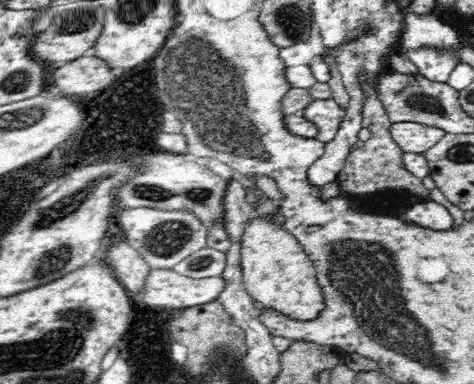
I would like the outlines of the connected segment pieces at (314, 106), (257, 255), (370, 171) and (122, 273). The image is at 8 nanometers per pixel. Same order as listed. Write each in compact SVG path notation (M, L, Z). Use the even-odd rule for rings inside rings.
M333 98L312 100L304 110L303 116L318 126L316 140L325 143L330 142L336 136L340 122L347 113Z
M252 215L241 238L242 280L248 294L265 308L273 308L292 320L314 320L326 308L322 287L318 283L316 269L305 248L296 237L278 224L271 223L268 217Z
M360 70L358 72L358 83L360 83L360 89L366 93L364 104L362 104L362 126L371 130L372 137L364 141L363 146L353 150L346 158L346 165L338 173L335 182L338 183L341 192L348 196L372 194L373 192L390 189L403 190L403 192L419 196L423 200L431 200L429 189L424 187L421 179L408 172L404 167L402 154L405 152L394 142L392 135L390 135L390 126L393 122L390 122L386 109L372 85L372 80L367 78L368 73L365 70Z
M127 241L112 243L103 260L112 267L118 282L124 288L131 294L142 294L151 266L132 245Z

